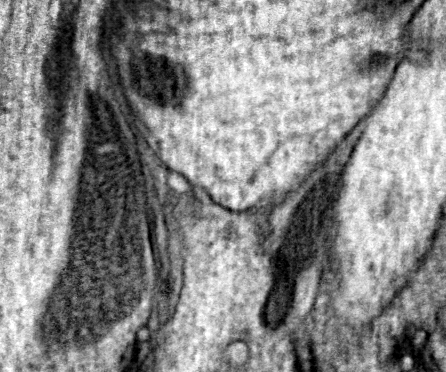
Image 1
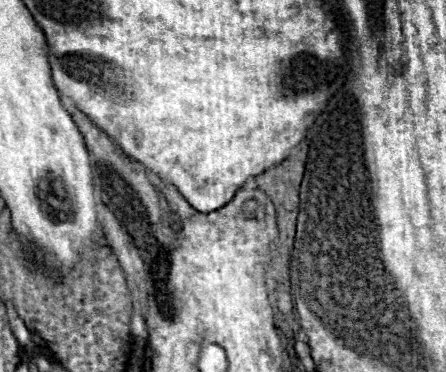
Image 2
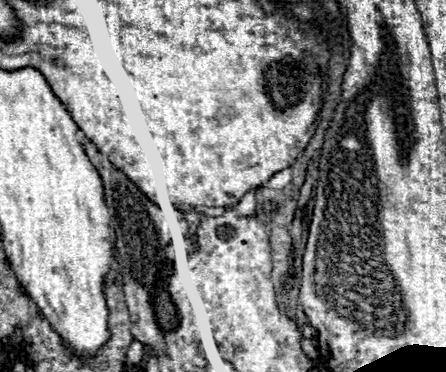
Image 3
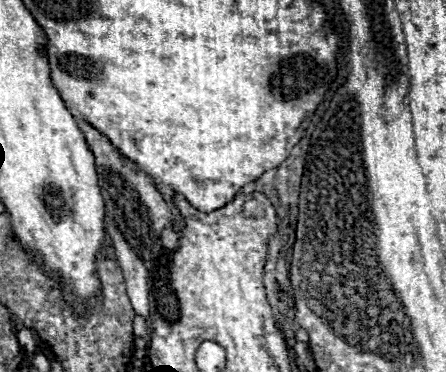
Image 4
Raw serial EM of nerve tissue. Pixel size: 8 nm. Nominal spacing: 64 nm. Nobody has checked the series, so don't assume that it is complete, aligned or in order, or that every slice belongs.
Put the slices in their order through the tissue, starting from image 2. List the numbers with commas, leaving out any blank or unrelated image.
2, 4, 1, 3

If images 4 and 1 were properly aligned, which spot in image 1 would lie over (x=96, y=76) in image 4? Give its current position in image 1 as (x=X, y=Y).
(x=349, y=76)

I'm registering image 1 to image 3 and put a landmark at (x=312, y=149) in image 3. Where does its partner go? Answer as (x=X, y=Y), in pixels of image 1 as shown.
(x=145, y=153)

